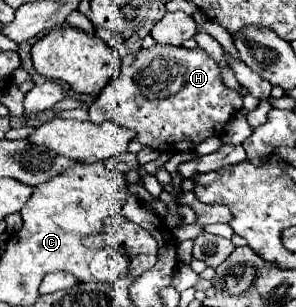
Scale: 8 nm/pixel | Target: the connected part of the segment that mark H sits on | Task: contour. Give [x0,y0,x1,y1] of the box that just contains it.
[88,44,242,152]

